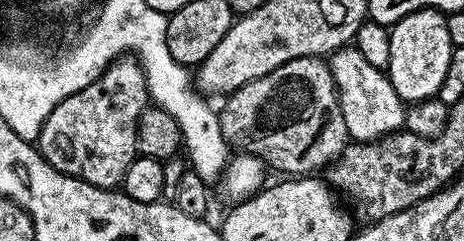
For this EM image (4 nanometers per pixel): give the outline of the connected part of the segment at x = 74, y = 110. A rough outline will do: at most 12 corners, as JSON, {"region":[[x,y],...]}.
{"region":[[115,59],[46,117],[40,155],[119,188],[138,158],[148,82]]}

